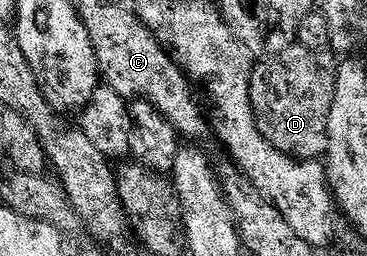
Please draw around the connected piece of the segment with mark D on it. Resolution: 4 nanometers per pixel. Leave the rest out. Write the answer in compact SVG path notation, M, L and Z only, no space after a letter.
M290 44L285 50L273 52L262 57L254 65L249 78L249 102L253 106L253 118L257 130L274 148L297 160L313 160L322 157L327 151L327 123L329 106L333 106L333 94L337 82L337 70L333 70L337 58L329 58L329 50L324 56L315 56L315 50L307 54L309 46Z

